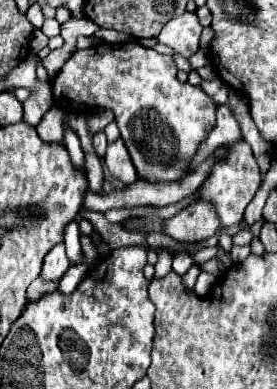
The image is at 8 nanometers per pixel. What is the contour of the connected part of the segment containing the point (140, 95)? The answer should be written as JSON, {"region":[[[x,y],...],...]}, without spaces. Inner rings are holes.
{"region":[[[101,43],[89,49],[75,51],[69,61],[61,67],[57,75],[57,97],[55,105],[61,109],[77,109],[77,107],[107,107],[115,113],[117,127],[121,131],[121,139],[129,149],[131,161],[137,169],[139,179],[149,183],[165,183],[165,181],[181,181],[187,171],[191,171],[193,157],[199,145],[207,139],[209,131],[215,127],[215,111],[217,103],[203,93],[201,87],[193,87],[189,83],[181,85],[177,79],[175,59],[171,55],[161,55],[155,49],[147,49],[139,43]],[[61,97],[71,105],[61,105]]]}

